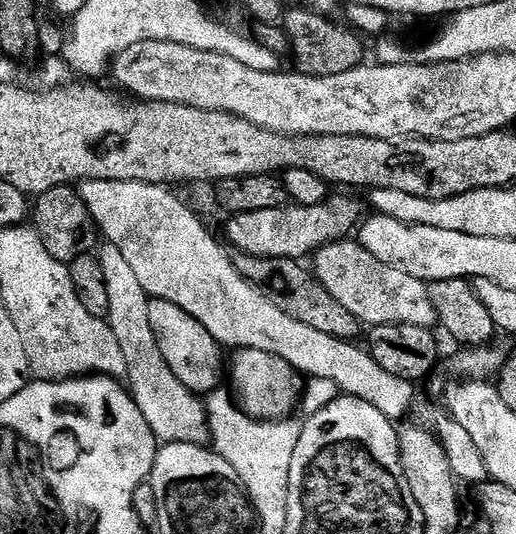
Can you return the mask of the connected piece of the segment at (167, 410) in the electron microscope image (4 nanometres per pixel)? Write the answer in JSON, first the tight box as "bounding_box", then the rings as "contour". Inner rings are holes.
{"bounding_box":[97,242,211,447],"contour":[[[104,242],[98,248],[97,258],[101,265],[101,273],[105,276],[105,289],[109,296],[109,313],[106,321],[113,329],[113,337],[117,337],[117,345],[121,349],[122,356],[125,357],[126,390],[133,397],[135,407],[141,409],[144,423],[149,425],[152,436],[163,445],[192,443],[201,447],[210,444],[211,426],[207,424],[204,400],[194,391],[190,391],[175,376],[173,369],[169,369],[157,345],[153,325],[149,325],[151,299],[147,291],[141,289],[141,280],[129,265],[129,261],[125,261],[117,245]]]}

